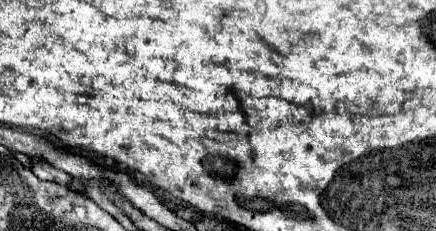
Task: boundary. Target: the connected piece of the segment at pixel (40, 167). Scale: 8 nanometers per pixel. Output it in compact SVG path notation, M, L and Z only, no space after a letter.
M32 160L30 170L32 170L40 180L50 180L50 182L56 182L56 184L68 184L68 180L70 180L70 176L68 176L64 170L54 168L54 166L48 164L46 160Z

